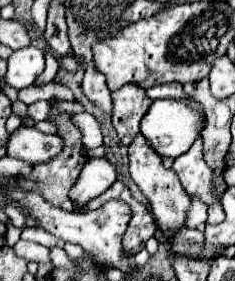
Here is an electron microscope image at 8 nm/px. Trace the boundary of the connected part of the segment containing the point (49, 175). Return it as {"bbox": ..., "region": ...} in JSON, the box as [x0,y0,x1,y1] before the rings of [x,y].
{"bbox":[18,108,88,206],"region":[[[52,108],[52,122],[60,128],[58,134],[64,138],[64,150],[48,164],[36,164],[30,176],[18,176],[18,186],[22,186],[24,190],[40,192],[48,202],[52,202],[54,206],[60,206],[68,198],[68,192],[74,186],[74,182],[82,170],[82,164],[88,160],[88,154],[80,140],[80,130],[70,122],[70,114],[64,114],[64,112],[58,112],[56,108]]]}

